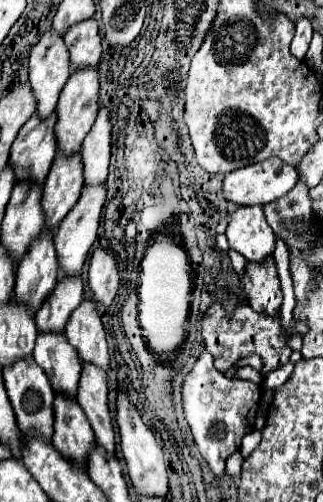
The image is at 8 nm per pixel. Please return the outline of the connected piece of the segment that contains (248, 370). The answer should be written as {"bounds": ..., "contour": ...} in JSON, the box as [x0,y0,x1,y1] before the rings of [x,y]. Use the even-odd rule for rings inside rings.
{"bounds":[235,367,261,383],"contour":[[[243,367],[243,369],[237,369],[235,379],[247,379],[247,381],[255,381],[255,383],[261,383],[261,377],[259,377],[259,371],[253,369],[253,367]]]}

